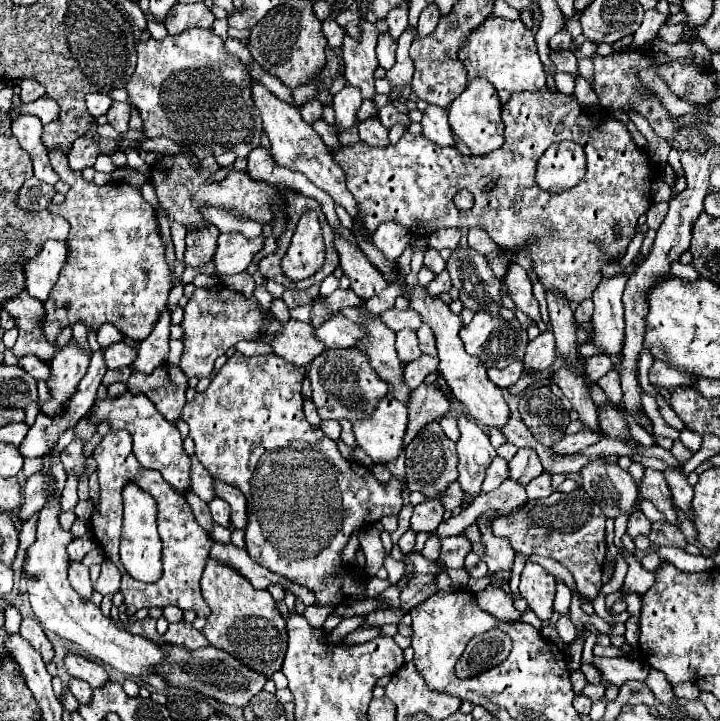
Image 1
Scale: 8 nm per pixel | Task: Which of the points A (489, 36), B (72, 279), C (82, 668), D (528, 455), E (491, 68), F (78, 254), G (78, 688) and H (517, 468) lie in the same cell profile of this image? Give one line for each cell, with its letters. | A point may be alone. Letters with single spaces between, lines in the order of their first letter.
A E
B F
C
D H
G

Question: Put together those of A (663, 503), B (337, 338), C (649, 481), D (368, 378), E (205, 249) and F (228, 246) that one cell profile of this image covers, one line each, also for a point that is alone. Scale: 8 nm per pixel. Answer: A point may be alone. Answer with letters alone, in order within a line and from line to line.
A C
B
D
E
F

